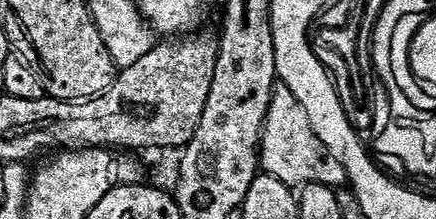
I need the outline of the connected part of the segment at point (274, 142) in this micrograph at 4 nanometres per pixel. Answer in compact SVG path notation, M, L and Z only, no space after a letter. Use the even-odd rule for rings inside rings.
M281 83L275 84L272 91L266 121L262 125L262 144L258 146L258 156L265 172L291 187L301 187L310 181L338 187L348 172L347 166L336 155L332 155L316 131L312 131L304 103L300 103L290 88Z

